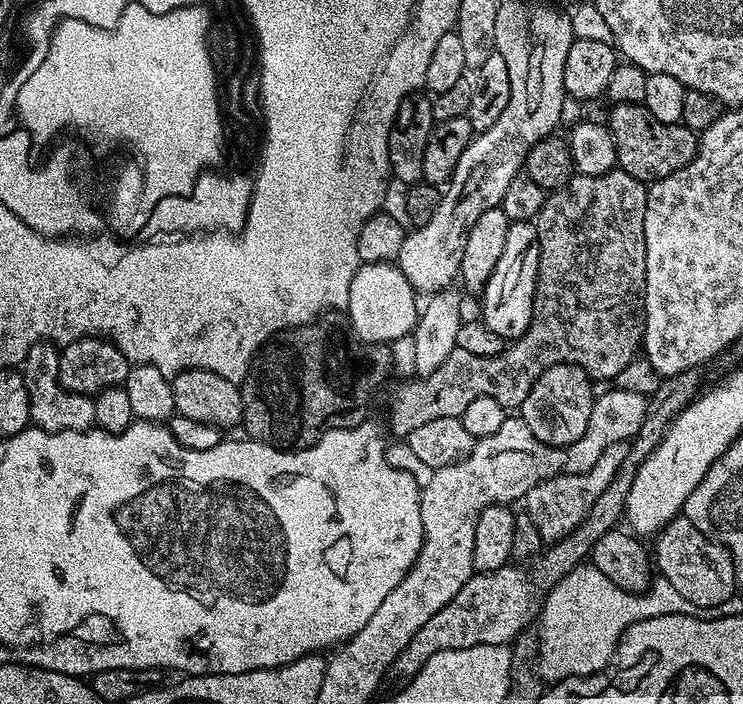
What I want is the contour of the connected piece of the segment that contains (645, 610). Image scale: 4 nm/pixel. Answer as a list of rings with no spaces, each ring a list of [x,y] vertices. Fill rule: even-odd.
[[[591,563],[580,564],[550,589],[538,613],[539,676],[544,682],[555,682],[600,672],[608,666],[624,631],[632,624],[651,616],[699,616],[700,609],[694,602],[686,602],[663,578],[653,579],[643,594],[627,592]],[[680,608],[688,608],[688,611],[683,614]]]

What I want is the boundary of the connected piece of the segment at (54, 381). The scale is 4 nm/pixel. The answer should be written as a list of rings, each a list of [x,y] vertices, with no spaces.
[[[41,342],[30,346],[22,365],[30,398],[29,421],[47,432],[86,432],[94,425],[94,399],[68,392],[60,385],[59,361],[60,348],[55,343]]]

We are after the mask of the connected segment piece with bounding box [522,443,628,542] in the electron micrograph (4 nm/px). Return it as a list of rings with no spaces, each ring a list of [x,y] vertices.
[[[627,443],[606,446],[602,456],[598,458],[598,462],[594,462],[590,470],[582,474],[566,474],[543,480],[528,491],[522,504],[533,519],[534,525],[538,528],[538,534],[544,542],[555,542],[563,536],[570,535],[587,518],[594,502],[598,502],[598,496],[606,490],[606,486],[610,486],[610,482],[619,472],[620,461],[627,452]]]

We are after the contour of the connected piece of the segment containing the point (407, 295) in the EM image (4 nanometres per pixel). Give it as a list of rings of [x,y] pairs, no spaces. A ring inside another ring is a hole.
[[[363,263],[351,280],[347,295],[346,319],[351,335],[363,344],[387,345],[400,337],[411,335],[419,320],[416,293],[402,272],[393,263]]]

